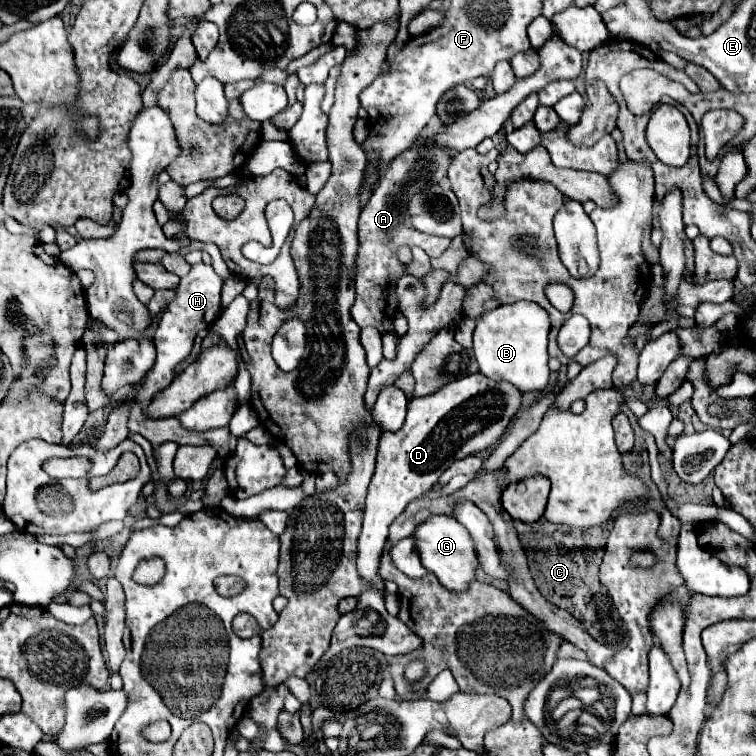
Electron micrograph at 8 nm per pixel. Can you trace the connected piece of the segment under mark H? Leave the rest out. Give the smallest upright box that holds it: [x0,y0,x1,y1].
[139,263,223,407]

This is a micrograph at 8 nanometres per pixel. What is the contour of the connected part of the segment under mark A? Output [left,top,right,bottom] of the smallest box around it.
[351,141,455,335]

